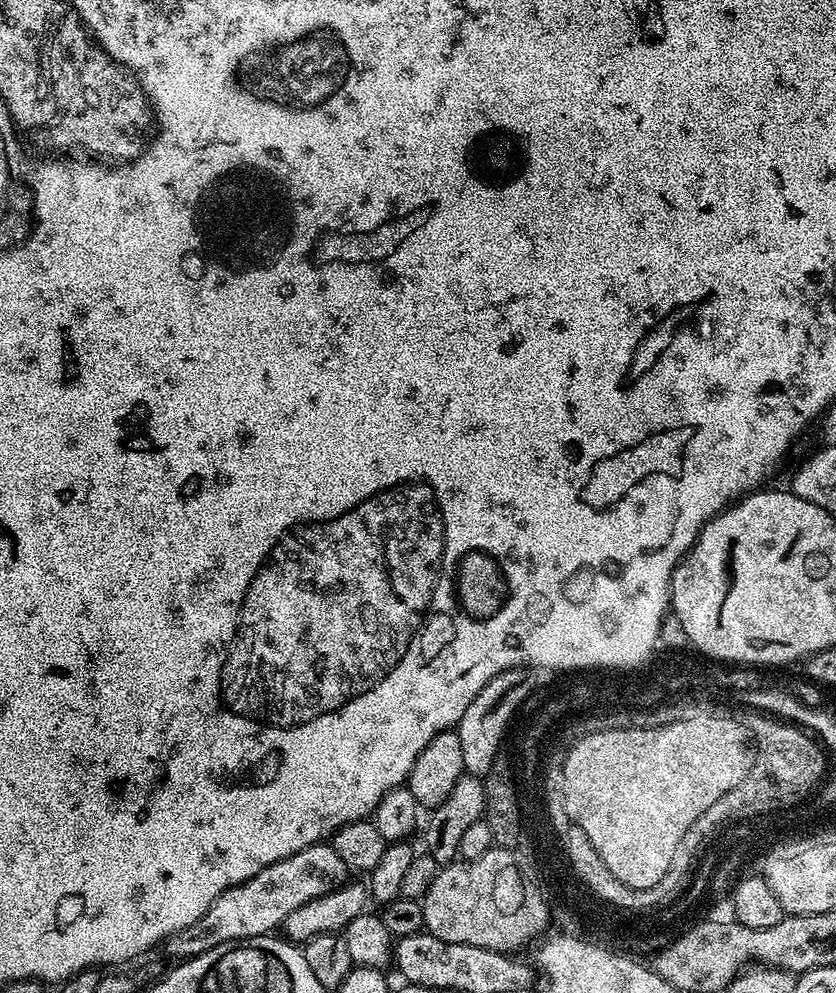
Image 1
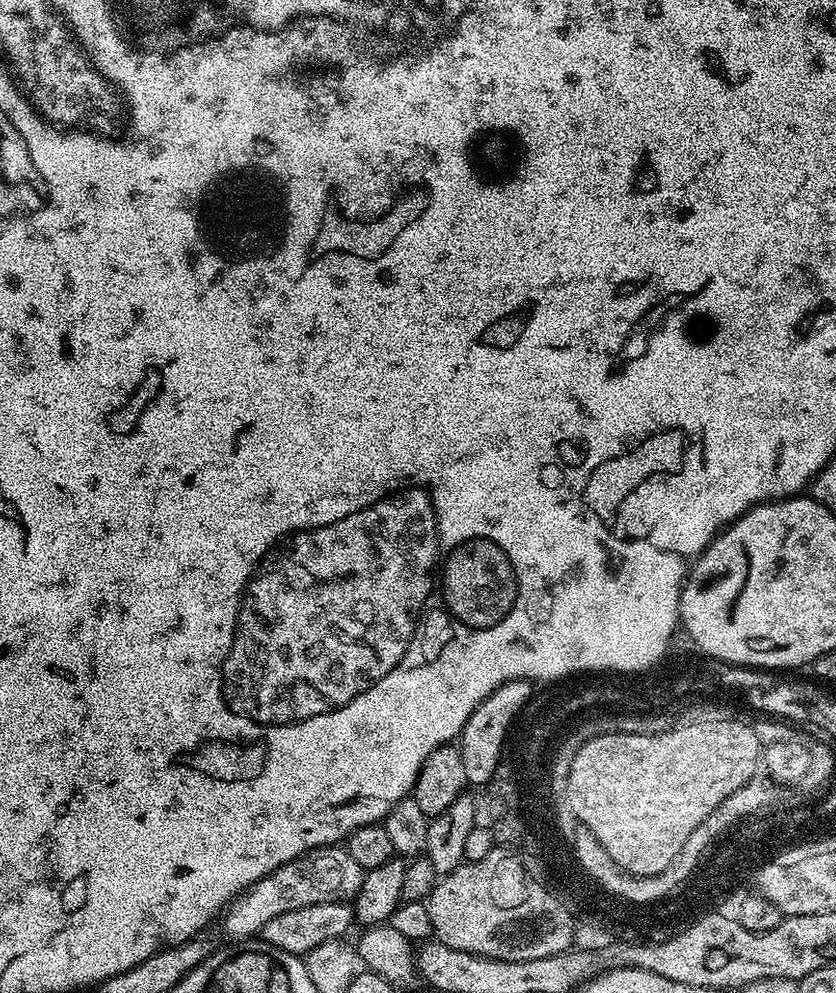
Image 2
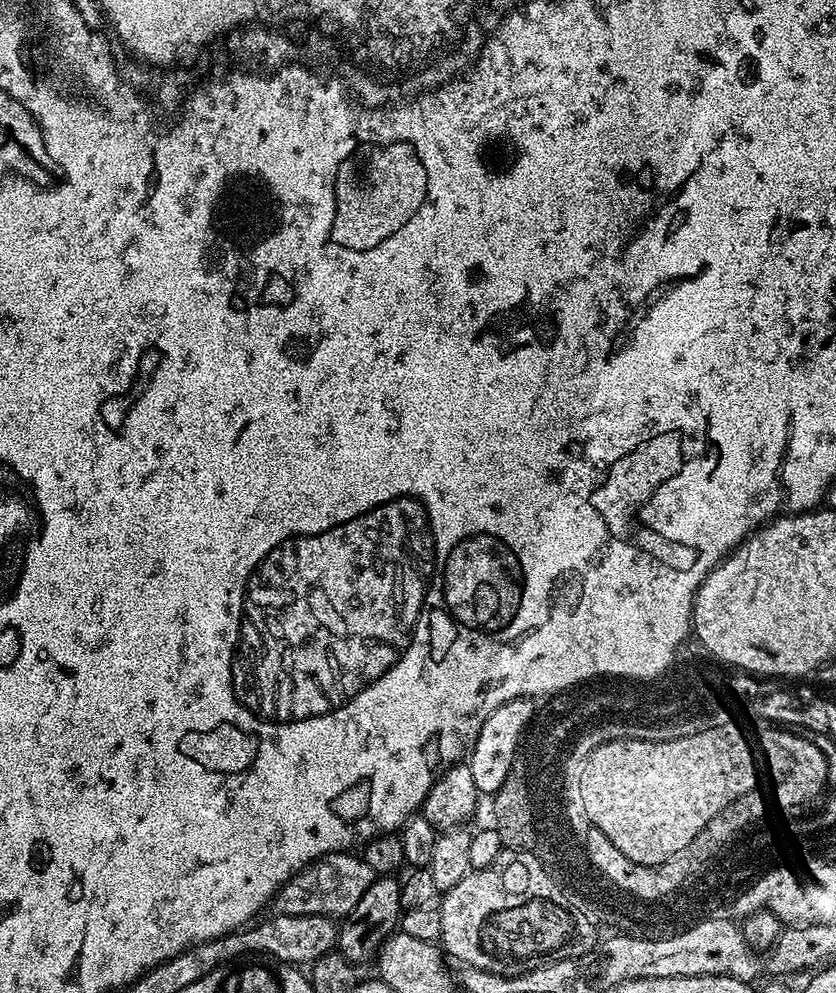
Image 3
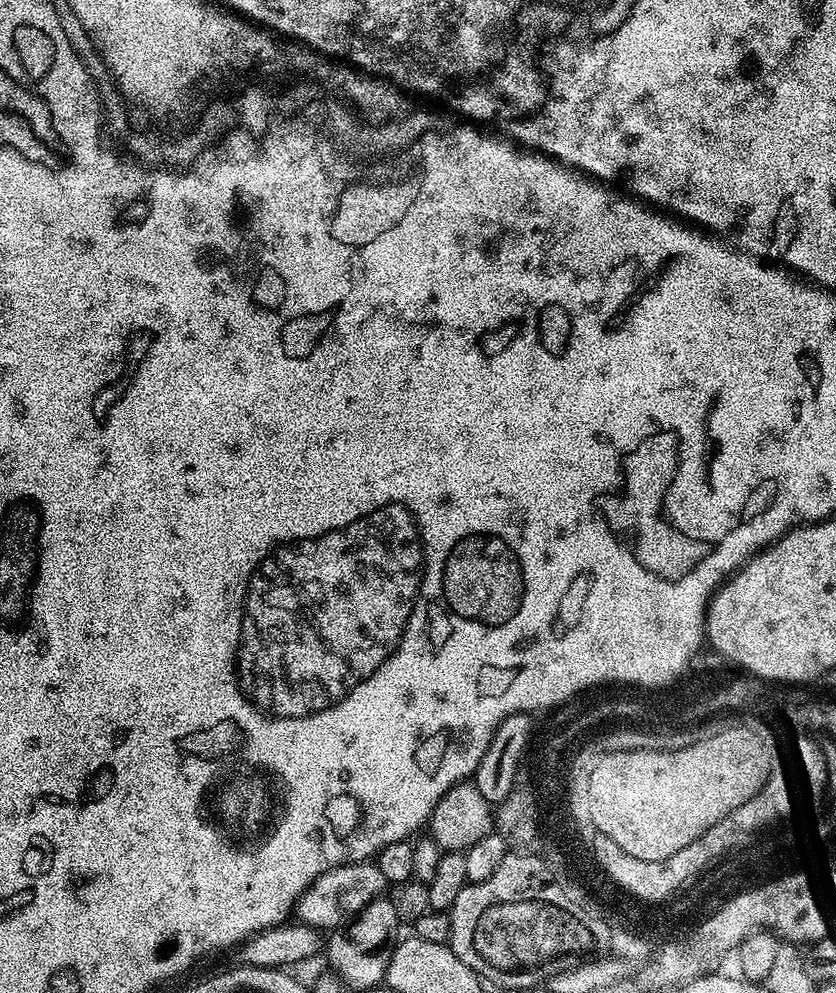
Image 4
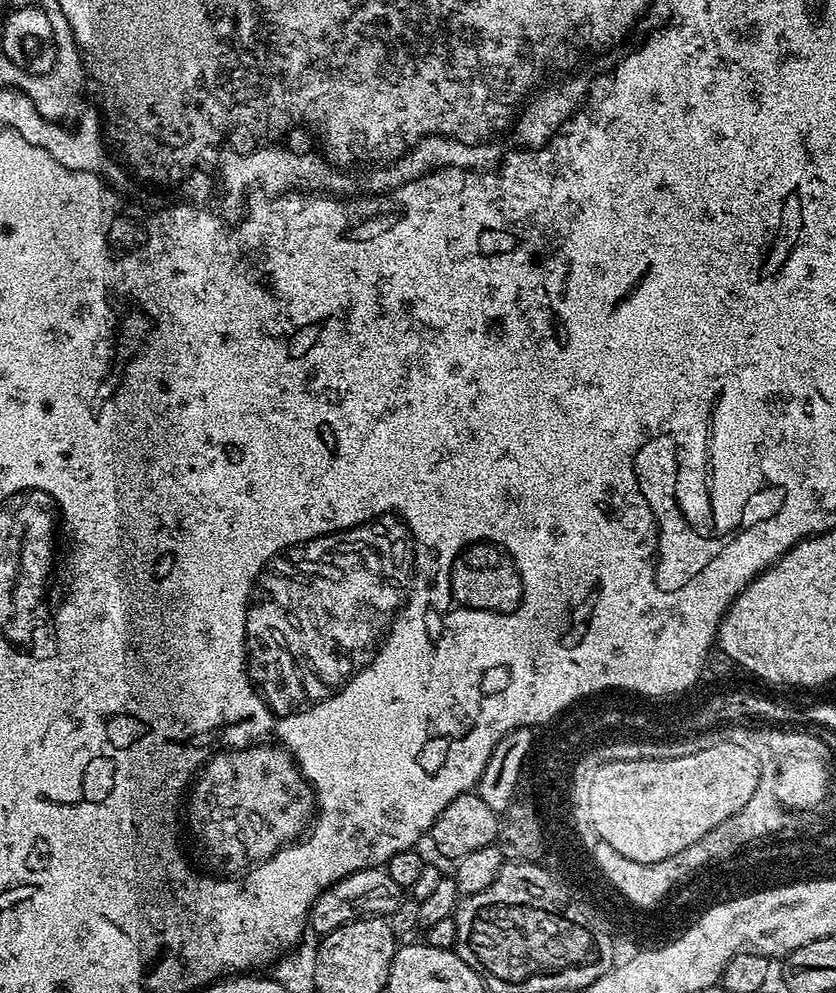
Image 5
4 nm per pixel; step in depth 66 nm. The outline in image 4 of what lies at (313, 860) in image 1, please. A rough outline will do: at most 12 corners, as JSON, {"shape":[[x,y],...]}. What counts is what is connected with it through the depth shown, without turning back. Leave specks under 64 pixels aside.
{"shape":[[374,862],[323,872],[296,901],[299,923],[343,928],[386,888]]}

